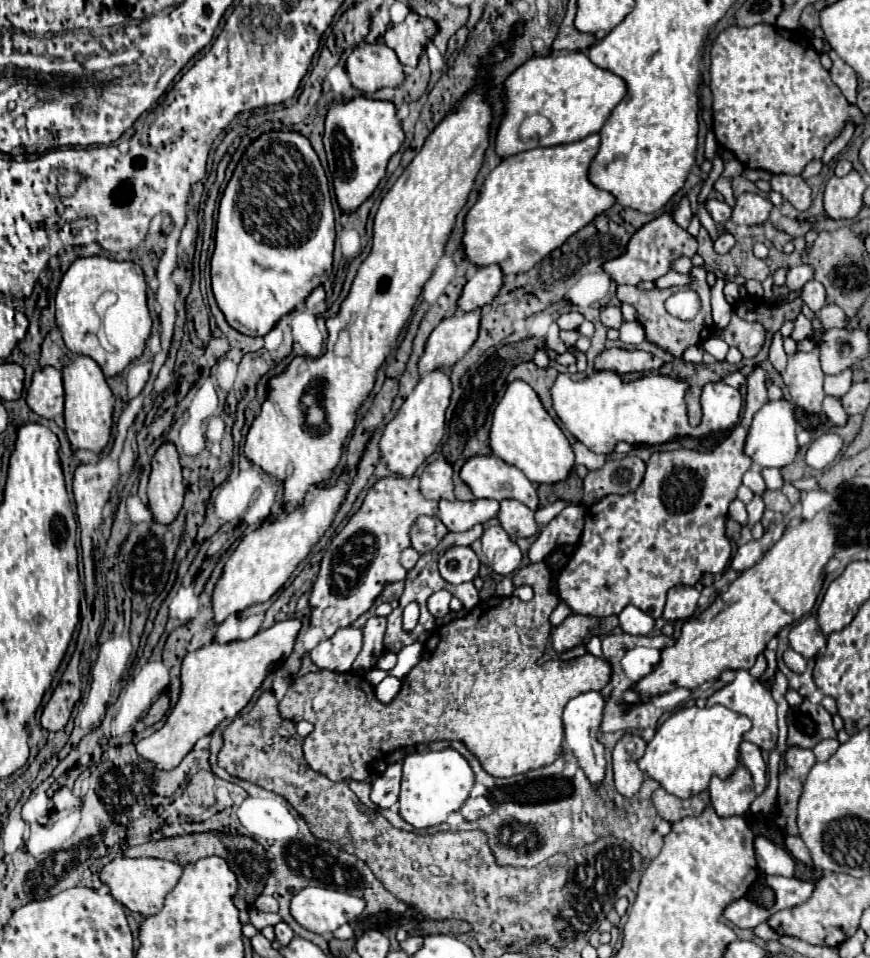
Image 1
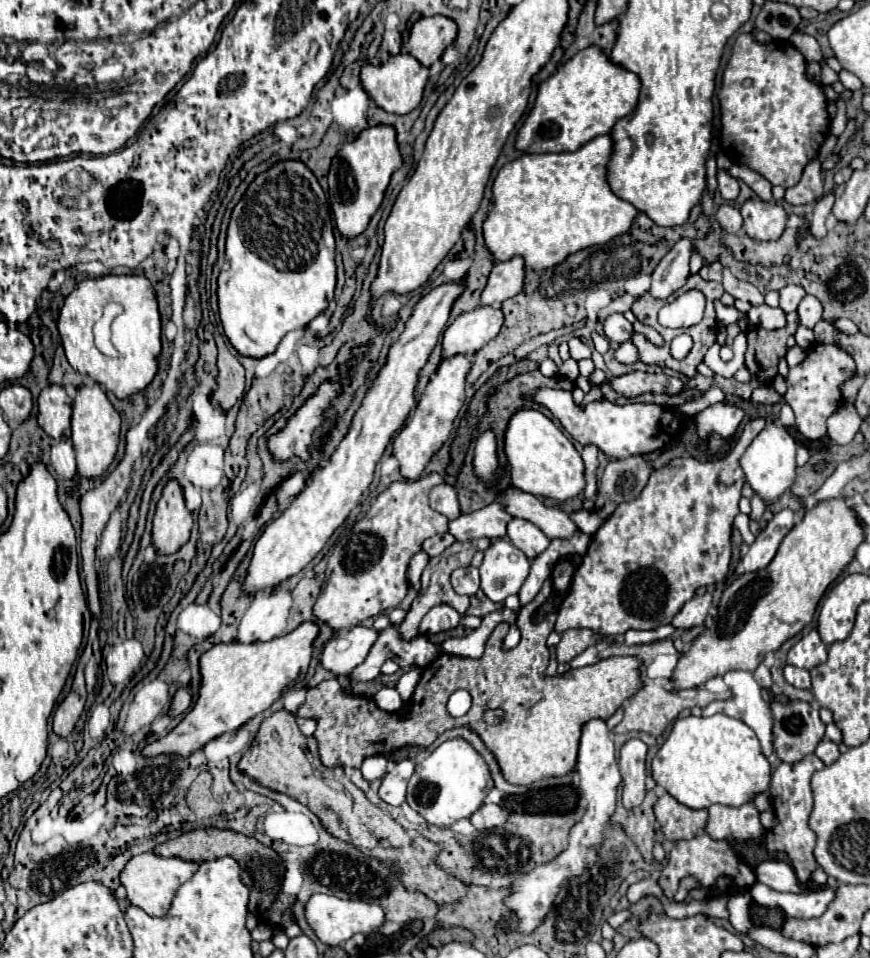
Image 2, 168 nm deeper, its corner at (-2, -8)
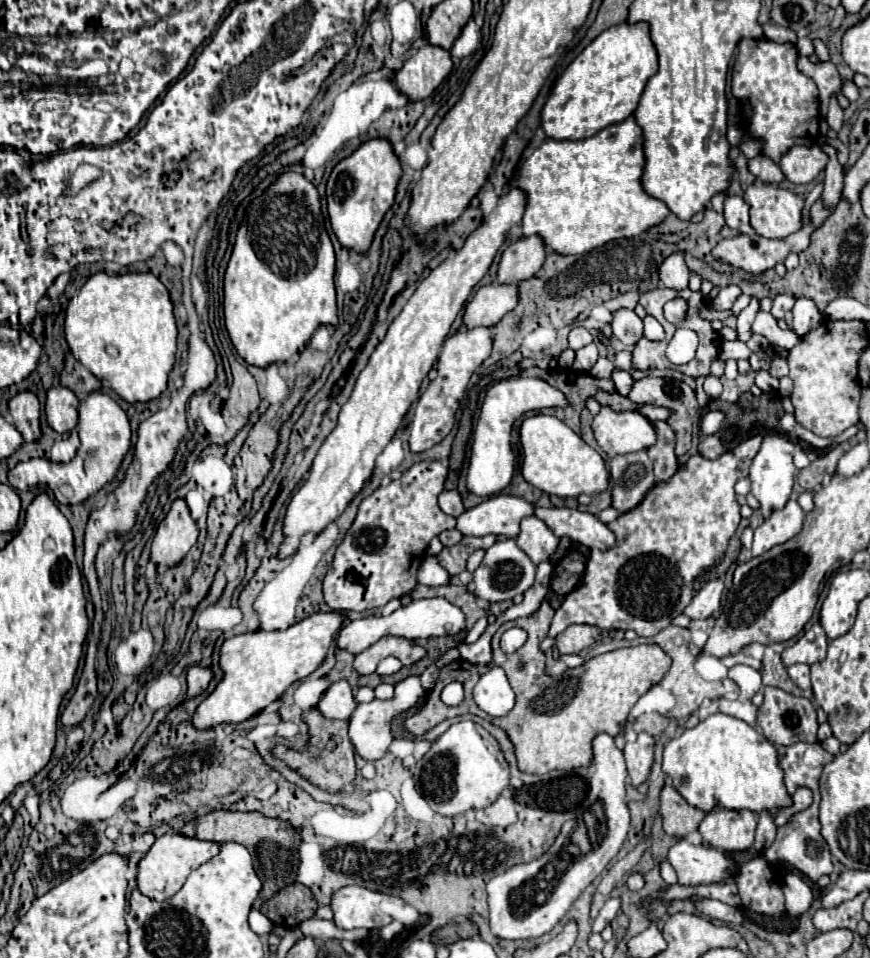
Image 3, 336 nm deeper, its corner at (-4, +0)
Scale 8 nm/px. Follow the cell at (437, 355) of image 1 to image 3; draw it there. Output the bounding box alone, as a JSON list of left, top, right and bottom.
[464,284,518,326]

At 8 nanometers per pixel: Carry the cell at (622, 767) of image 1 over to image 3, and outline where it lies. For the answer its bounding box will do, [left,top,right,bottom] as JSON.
[624,732,654,784]

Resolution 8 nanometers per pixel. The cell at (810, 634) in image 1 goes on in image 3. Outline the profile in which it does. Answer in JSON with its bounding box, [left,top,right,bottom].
[782,624,828,666]

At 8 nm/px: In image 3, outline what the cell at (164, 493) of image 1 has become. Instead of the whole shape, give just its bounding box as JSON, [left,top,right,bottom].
[150,500,198,568]

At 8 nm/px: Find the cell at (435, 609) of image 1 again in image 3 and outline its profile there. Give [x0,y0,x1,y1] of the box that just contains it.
[338,598,466,654]

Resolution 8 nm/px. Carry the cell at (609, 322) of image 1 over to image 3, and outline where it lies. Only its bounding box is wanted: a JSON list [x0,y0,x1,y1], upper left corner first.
[612,310,642,346]

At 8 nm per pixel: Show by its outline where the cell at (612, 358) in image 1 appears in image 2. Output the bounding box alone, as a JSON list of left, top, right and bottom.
[610,372,684,396]

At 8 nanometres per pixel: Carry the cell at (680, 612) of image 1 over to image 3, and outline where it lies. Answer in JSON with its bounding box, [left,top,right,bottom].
[684,580,724,620]

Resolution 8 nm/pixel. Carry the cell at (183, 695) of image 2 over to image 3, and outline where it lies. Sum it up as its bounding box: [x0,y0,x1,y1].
[188,666,214,698]

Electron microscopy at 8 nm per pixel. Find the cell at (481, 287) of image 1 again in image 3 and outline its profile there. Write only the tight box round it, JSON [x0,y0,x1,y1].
[498,236,546,284]

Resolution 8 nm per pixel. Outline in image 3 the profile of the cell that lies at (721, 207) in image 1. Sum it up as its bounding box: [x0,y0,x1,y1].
[724,196,750,232]

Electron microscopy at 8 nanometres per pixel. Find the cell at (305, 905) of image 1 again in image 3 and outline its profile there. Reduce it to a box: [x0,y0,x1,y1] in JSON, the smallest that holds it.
[332,886,392,928]

